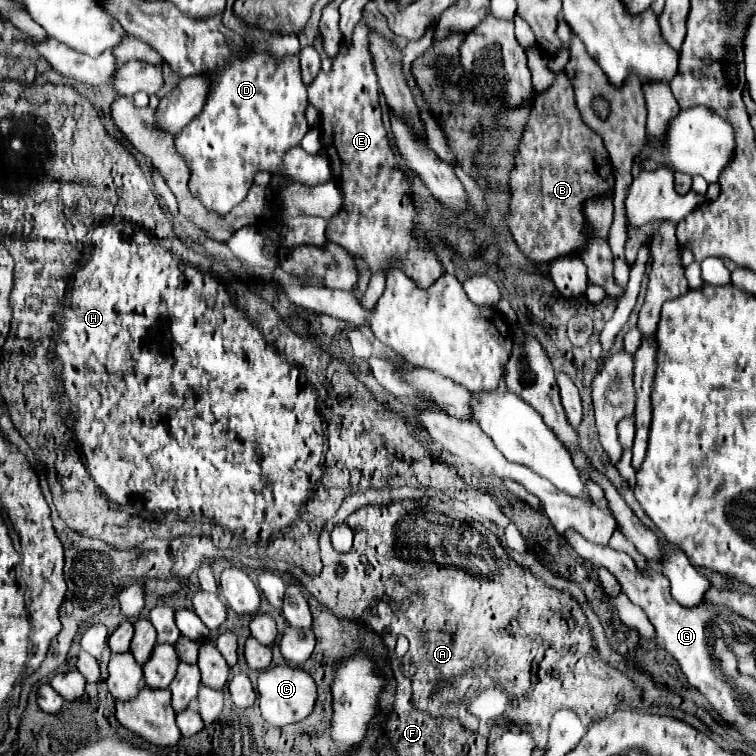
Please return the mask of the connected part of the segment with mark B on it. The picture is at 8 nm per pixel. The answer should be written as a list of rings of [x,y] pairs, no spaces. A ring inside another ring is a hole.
[[[559,74],[555,84],[549,90],[537,94],[535,106],[531,108],[531,116],[523,132],[523,140],[515,152],[515,170],[511,176],[509,226],[519,250],[531,262],[551,262],[555,258],[581,250],[589,238],[581,204],[585,196],[611,194],[613,184],[615,184],[615,178],[613,178],[607,150],[603,148],[603,140],[587,124],[583,124],[579,110],[575,106],[573,88],[569,80],[565,78],[565,74]]]

